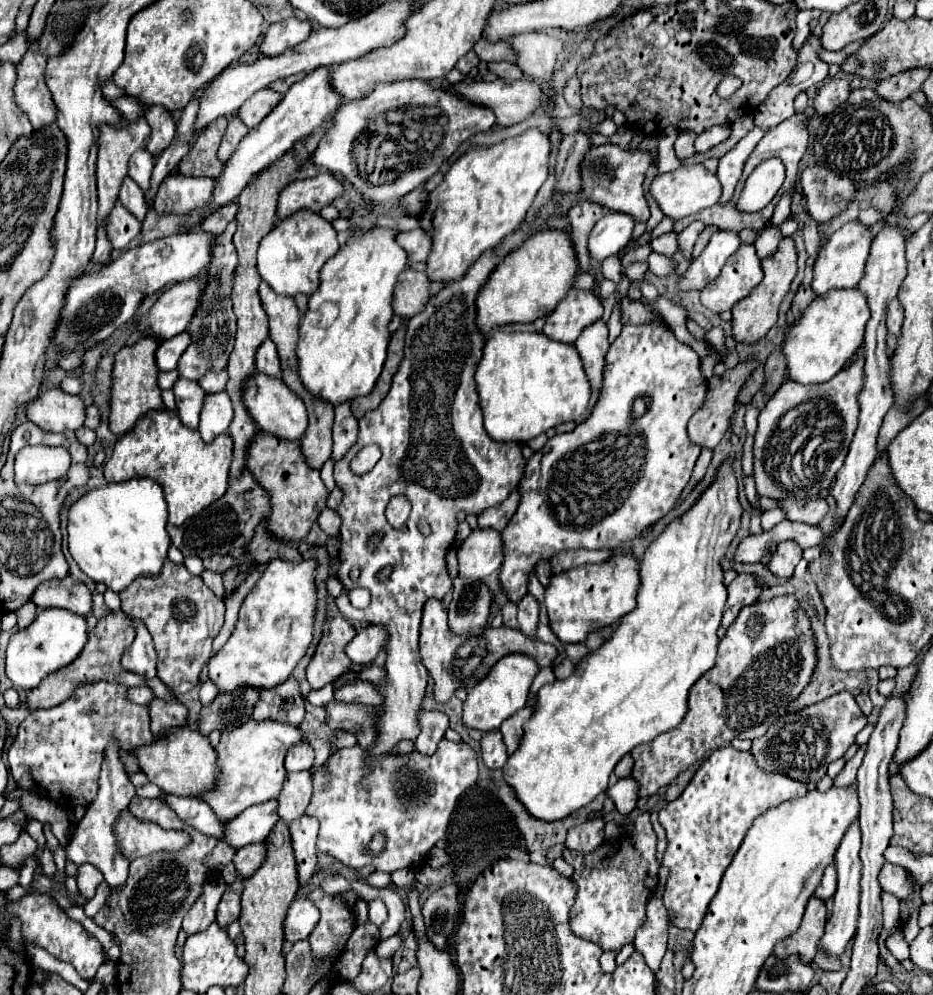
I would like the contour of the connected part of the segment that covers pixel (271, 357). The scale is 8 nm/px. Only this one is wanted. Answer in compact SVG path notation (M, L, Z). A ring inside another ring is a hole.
M266 339L266 343L262 343L262 347L258 347L258 355L256 355L256 369L260 373L272 375L272 377L282 377L280 371L280 359L276 353L276 347L270 339Z

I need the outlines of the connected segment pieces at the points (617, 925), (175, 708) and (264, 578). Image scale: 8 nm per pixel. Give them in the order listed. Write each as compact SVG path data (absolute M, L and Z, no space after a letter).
M650 813L638 815L630 841L620 839L618 843L604 843L598 847L598 851L592 851L592 853L576 853L576 851L566 849L564 859L574 867L572 879L578 885L576 903L570 911L572 931L576 935L580 935L582 939L590 939L590 941L598 943L604 951L612 949L618 953L626 943L632 943L636 931L642 927L642 923L646 919L646 905L658 883L660 863L656 861L654 855L656 855L656 833L650 823Z
M154 697L148 703L148 711L150 711L150 729L154 735L164 735L168 729L172 727L182 727L186 725L186 707L176 701L176 699L158 699Z
M272 559L260 579L254 583L246 599L242 601L238 623L226 641L226 645L214 653L208 661L208 679L214 681L218 693L230 693L238 687L254 687L254 689L270 689L284 683L298 661L304 657L310 641L312 641L312 627L314 627L314 607L316 607L316 587L314 587L316 563L312 559L290 563L282 559Z

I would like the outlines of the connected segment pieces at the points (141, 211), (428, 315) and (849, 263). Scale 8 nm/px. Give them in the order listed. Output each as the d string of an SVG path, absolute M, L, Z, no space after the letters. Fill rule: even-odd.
M126 177L126 179L122 181L118 199L120 199L120 203L122 203L138 221L144 221L144 217L146 217L146 213L148 213L146 201L144 201L144 191L142 191L130 177Z
M522 225L514 235L504 239L498 251L486 251L458 283L444 285L430 297L422 313L408 319L404 359L392 379L388 395L378 409L368 411L358 421L358 441L344 459L334 463L336 485L344 493L336 507L336 513L342 519L342 543L338 549L340 567L336 577L344 585L344 593L336 597L336 607L342 617L382 625L388 633L384 665L386 683L378 687L382 703L378 705L376 721L378 739L368 749L370 761L398 753L396 745L400 741L416 741L420 735L418 713L422 711L428 671L418 653L418 627L426 599L442 599L452 589L444 553L454 543L458 527L456 513L466 511L478 515L480 511L502 503L516 489L526 467L520 443L498 443L490 439L482 423L474 373L482 357L484 335L476 327L474 297L490 277L492 267L496 267L494 263L520 245L528 237L528 229L530 227ZM370 443L376 443L382 449L382 459L364 475L352 473L352 457ZM394 495L406 495L412 503L412 513L400 529L390 527L384 515L386 505ZM420 519L430 523L432 535L424 537L418 531ZM374 535L380 535L380 543L372 551L368 541ZM352 565L360 565L358 581L350 579ZM386 565L392 565L392 575L380 581L378 571ZM354 587L366 587L370 591L372 601L366 609L352 607L348 593Z
M858 221L844 225L842 229L838 229L828 243L822 247L816 263L814 263L814 279L812 279L812 291L816 293L816 297L824 295L826 291L832 289L854 289L858 285L858 281L864 275L864 265L868 259L868 251L872 245L872 235L868 231L868 227L860 225Z

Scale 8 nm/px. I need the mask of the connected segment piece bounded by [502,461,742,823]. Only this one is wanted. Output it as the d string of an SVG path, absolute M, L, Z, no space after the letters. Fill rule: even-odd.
M724 463L718 469L718 477L716 481L710 485L710 489L706 489L702 493L702 497L696 501L696 505L680 519L676 519L674 523L670 523L664 533L646 549L642 561L640 561L640 589L638 589L638 597L636 597L636 607L622 617L620 627L614 631L614 635L596 651L592 651L588 657L584 657L574 673L568 679L562 681L554 681L550 685L544 685L538 691L538 703L536 703L536 711L532 715L532 719L526 721L524 727L524 735L522 735L522 743L520 749L514 751L514 755L508 757L506 765L502 767L504 771L504 779L506 785L512 787L514 795L520 799L520 803L526 807L526 811L530 815L534 815L536 819L542 819L546 823L550 821L560 821L566 819L570 813L574 813L576 809L588 805L598 793L606 791L608 787L608 777L614 771L616 763L630 753L636 745L640 743L650 743L654 737L658 737L660 733L666 733L670 729L674 729L686 715L688 709L688 689L710 669L714 667L716 661L716 647L718 647L718 637L716 637L716 629L720 627L720 619L722 619L722 609L726 603L726 587L722 585L722 569L720 569L720 559L724 559L726 549L732 541L732 537L736 535L738 527L740 527L740 515L742 515L742 507L738 501L738 483L736 483L736 475L732 473L732 463Z

